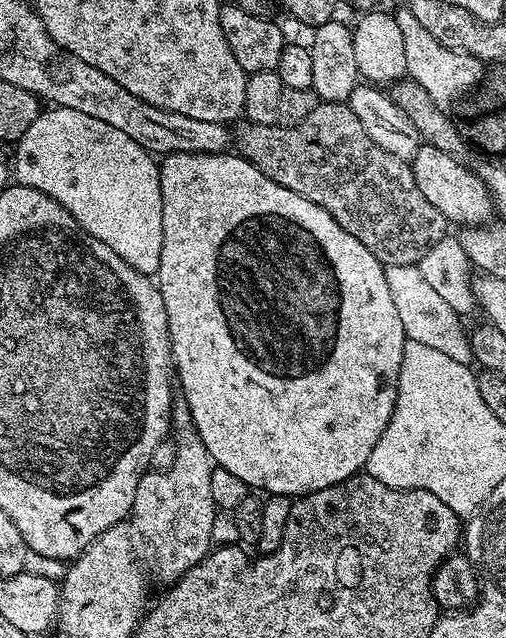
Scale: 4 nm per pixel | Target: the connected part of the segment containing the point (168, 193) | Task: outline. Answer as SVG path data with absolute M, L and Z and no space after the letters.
M170 152L159 161L160 169L160 189L162 190L162 258L160 259L160 270L158 281L160 280L160 296L164 299L164 312L168 315L168 336L172 339L172 356L176 359L176 372L180 375L180 384L184 387L182 399L187 404L192 415L192 425L196 427L196 432L202 438L206 450L212 455L213 461L219 467L230 470L242 482L247 484L249 489L260 490L256 488L265 488L265 493L275 494L277 496L287 496L289 498L300 498L310 492L317 492L323 488L329 488L335 484L341 484L344 480L349 480L357 475L365 467L370 458L371 451L379 439L382 438L387 424L395 410L396 389L399 386L399 372L403 360L403 348L406 341L403 324L399 320L398 311L395 310L394 301L390 296L390 286L386 282L385 265L377 260L358 238L346 234L326 210L314 206L306 198L278 186L270 178L266 178L257 170L249 160L244 159L239 154L217 154L215 152Z

